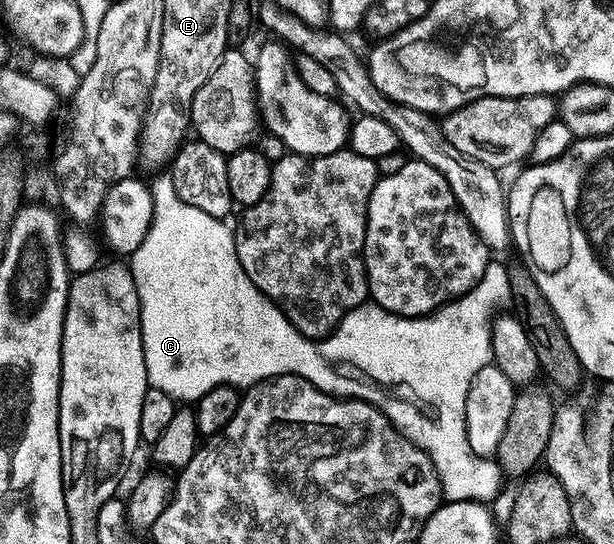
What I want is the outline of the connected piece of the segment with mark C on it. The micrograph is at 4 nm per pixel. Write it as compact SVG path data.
M162 172L154 179L149 179L150 195L154 204L154 219L148 230L148 236L136 248L132 255L132 273L138 284L138 298L142 302L142 339L144 340L144 364L146 365L147 383L155 390L164 391L169 398L173 398L178 404L196 404L208 392L221 386L231 386L233 388L249 388L255 386L258 382L263 382L276 376L285 374L295 374L304 380L308 380L317 390L322 390L326 394L335 395L343 400L357 400L359 402L371 402L392 425L398 429L403 436L412 440L414 444L420 447L429 455L434 462L434 467L438 472L438 479L442 485L442 496L447 502L480 502L483 504L493 503L493 498L502 490L502 481L504 475L502 467L493 459L485 459L476 456L472 452L472 444L468 444L466 435L466 401L468 400L468 388L480 372L480 368L491 365L492 355L490 352L490 328L492 325L492 313L490 306L494 306L498 301L509 299L510 297L510 270L502 267L498 260L491 260L488 268L484 268L484 276L472 287L464 296L454 298L427 314L425 318L401 318L399 314L388 312L384 308L375 306L373 301L367 300L358 306L352 312L340 320L340 324L326 335L317 340L306 338L296 329L290 321L286 319L286 314L248 280L248 272L240 264L240 256L236 256L236 244L234 243L234 230L226 227L223 219L216 216L208 216L208 212L200 212L200 208L192 208L192 204L184 204L176 192L176 184L170 179L169 173Z

